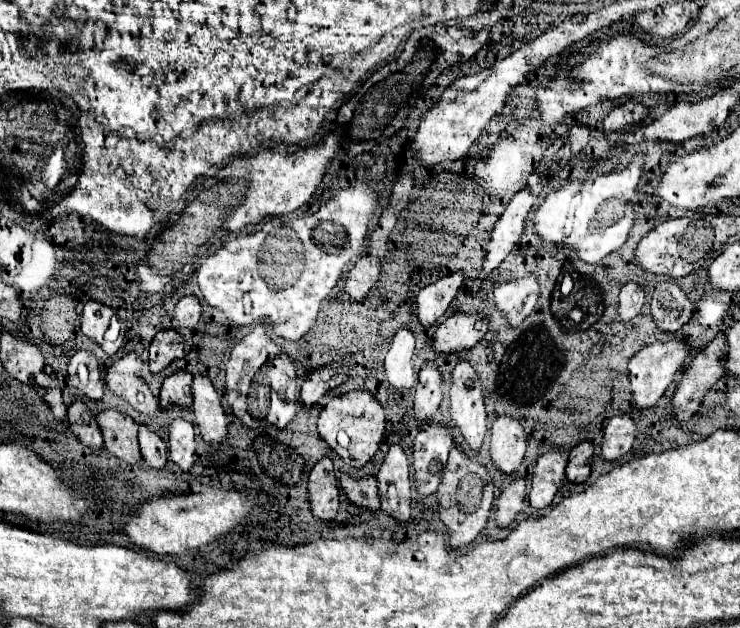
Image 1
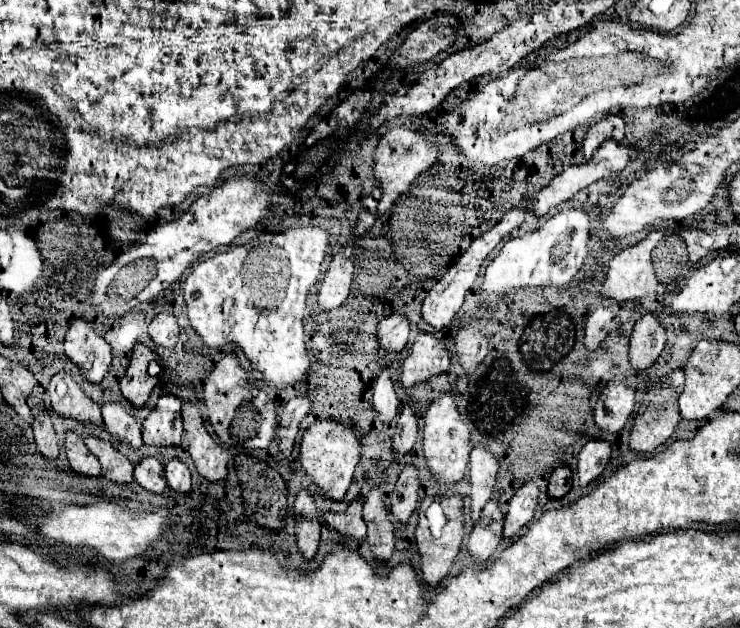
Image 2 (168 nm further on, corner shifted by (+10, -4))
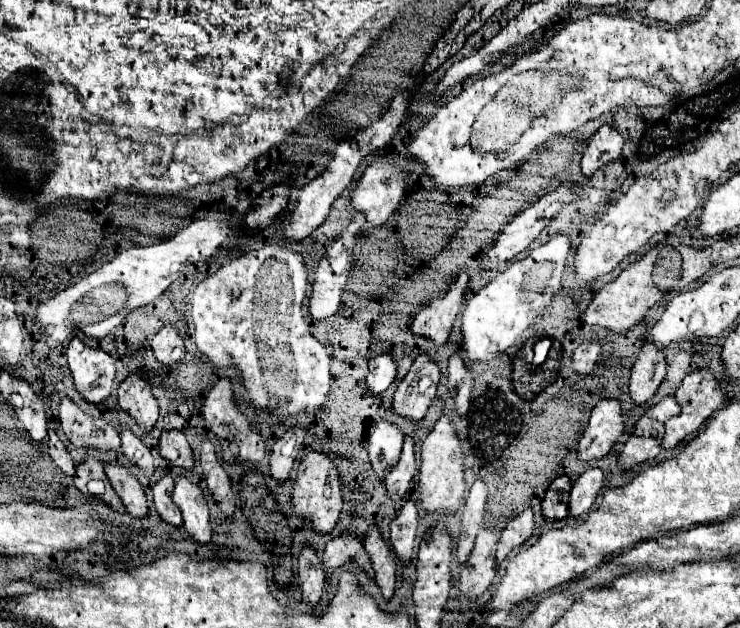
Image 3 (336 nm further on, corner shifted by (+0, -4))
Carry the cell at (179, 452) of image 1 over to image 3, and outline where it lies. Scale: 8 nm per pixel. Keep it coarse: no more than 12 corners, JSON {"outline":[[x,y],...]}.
{"outline":[[180,475],[172,499],[198,543],[212,531],[200,485]]}

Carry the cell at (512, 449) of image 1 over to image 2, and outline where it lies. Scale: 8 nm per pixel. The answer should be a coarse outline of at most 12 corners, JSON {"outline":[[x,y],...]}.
{"outline":[[484,447],[470,453],[470,517],[492,497],[498,461]]}

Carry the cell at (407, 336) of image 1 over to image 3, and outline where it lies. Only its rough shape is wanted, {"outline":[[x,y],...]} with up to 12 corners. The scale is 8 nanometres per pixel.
{"outline":[[378,421],[368,457],[378,477],[398,463],[404,433]]}

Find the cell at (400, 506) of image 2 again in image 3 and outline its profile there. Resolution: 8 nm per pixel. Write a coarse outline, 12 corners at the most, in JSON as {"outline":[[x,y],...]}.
{"outline":[[404,501],[390,523],[390,543],[408,563],[414,555],[418,509]]}

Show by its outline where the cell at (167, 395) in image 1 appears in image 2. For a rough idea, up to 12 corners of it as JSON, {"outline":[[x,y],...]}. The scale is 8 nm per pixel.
{"outline":[[162,395],[142,423],[142,441],[176,447],[182,439],[180,401]]}

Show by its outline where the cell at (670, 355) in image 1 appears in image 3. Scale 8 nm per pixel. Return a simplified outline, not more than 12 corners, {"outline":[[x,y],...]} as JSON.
{"outline":[[600,399],[578,443],[580,459],[608,455],[624,433],[622,403]]}

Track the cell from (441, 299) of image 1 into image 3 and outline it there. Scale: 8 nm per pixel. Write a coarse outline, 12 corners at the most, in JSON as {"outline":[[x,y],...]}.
{"outline":[[390,349],[370,359],[368,389],[376,395],[394,383],[398,361]]}

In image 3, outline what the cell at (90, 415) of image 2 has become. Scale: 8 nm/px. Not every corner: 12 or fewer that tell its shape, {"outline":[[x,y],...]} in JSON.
{"outline":[[70,397],[60,427],[74,447],[116,451],[118,431]]}

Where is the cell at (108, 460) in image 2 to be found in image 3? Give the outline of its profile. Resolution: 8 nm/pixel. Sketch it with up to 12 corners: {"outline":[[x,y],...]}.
{"outline":[[104,463],[104,471],[128,513],[144,517],[144,487],[128,467]]}

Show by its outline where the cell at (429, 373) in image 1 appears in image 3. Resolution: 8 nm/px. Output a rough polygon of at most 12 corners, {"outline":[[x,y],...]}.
{"outline":[[406,435],[398,465],[386,475],[396,509],[416,475],[414,439]]}

